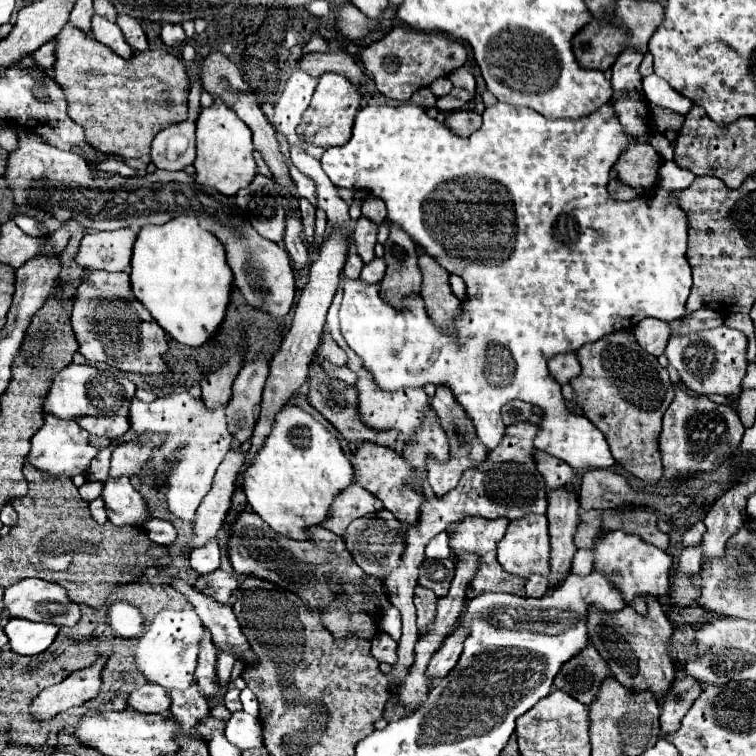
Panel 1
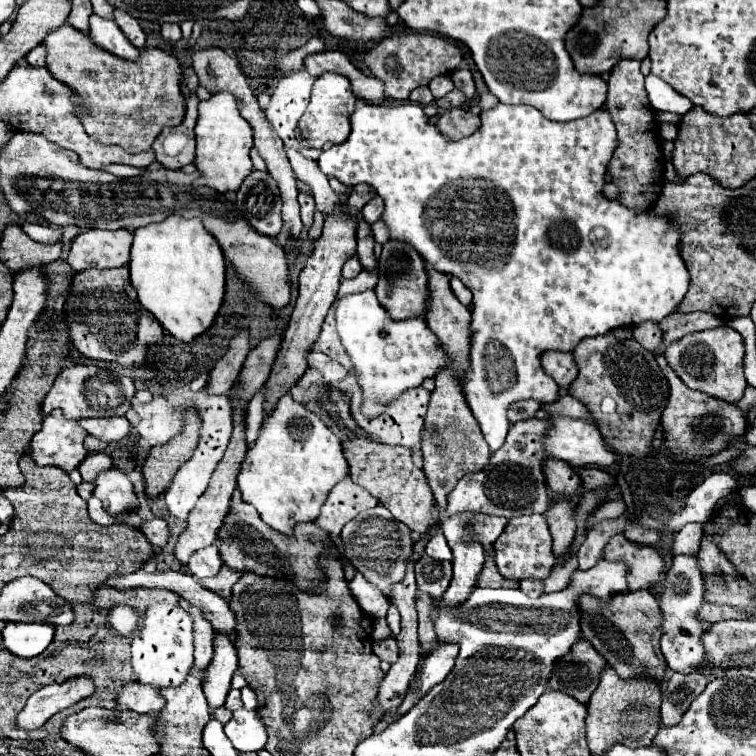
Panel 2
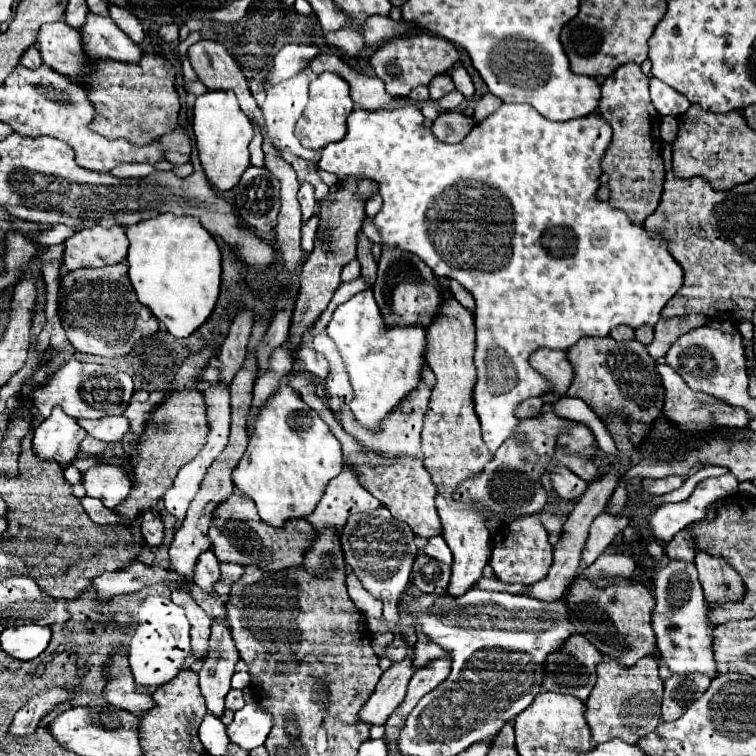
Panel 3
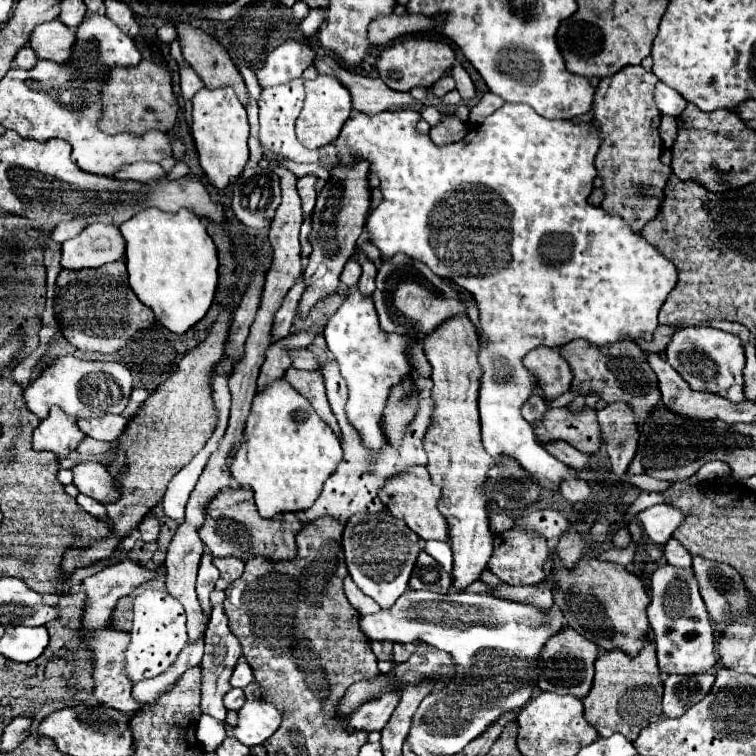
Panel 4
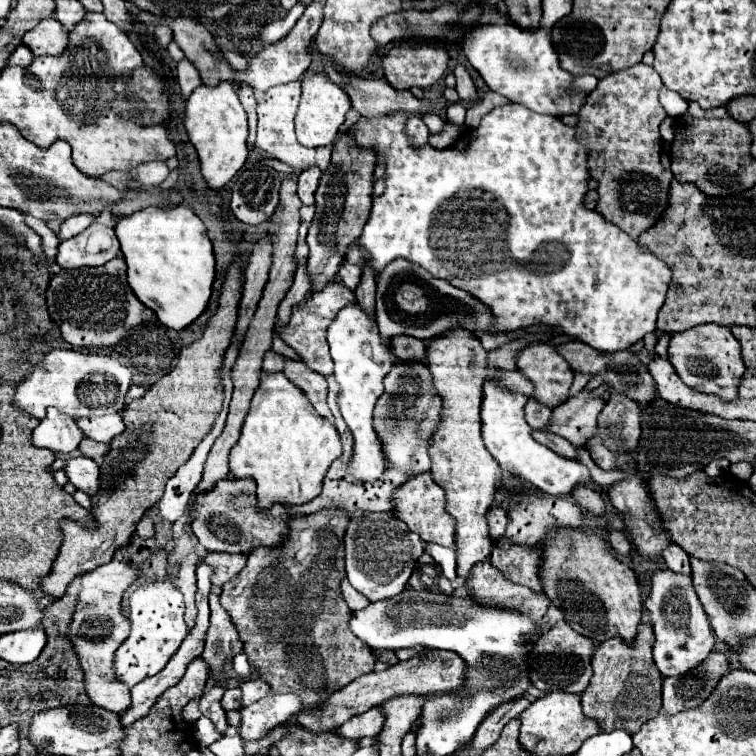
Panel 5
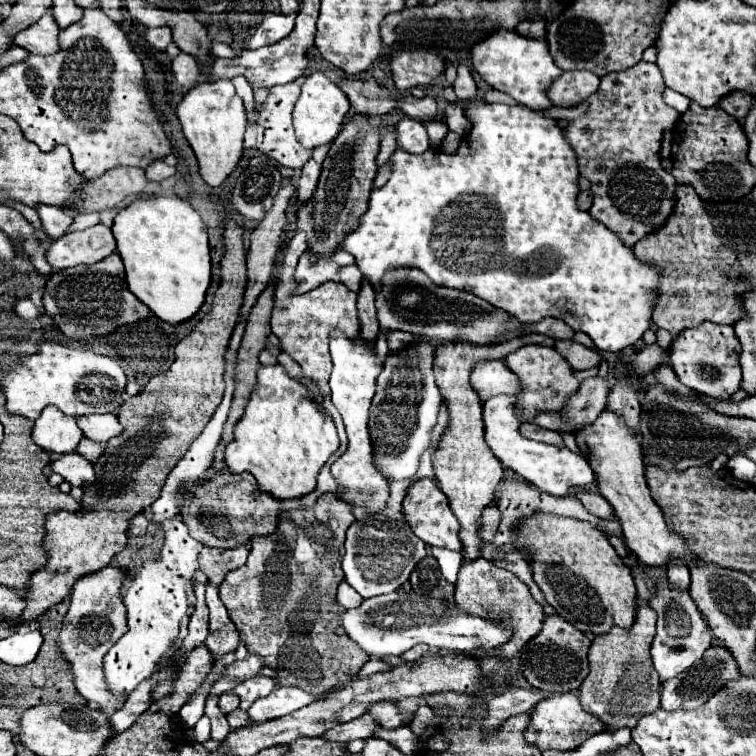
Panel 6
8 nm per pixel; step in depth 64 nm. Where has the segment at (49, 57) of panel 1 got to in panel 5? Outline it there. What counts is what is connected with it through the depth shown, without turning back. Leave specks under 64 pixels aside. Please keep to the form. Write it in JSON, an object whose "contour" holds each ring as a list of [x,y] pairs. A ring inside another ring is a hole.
{"contour":[[[18,46],[12,52],[12,56],[8,60],[8,66],[30,66],[32,60],[34,60],[34,54],[30,52],[30,48],[28,46]]]}

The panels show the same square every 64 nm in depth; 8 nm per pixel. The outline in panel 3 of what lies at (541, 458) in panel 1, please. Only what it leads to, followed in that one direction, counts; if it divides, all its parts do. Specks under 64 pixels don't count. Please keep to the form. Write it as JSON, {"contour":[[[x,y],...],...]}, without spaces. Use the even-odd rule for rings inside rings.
{"contour":[[[560,464],[550,468],[550,478],[552,478],[552,488],[564,500],[578,500],[588,486],[572,470],[568,470],[566,466],[560,466]]]}

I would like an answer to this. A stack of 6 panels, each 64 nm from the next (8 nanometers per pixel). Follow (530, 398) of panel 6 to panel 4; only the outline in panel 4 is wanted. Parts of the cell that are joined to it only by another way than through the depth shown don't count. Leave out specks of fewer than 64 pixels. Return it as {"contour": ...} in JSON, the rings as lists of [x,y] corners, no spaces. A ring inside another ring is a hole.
{"contour":[[[538,346],[524,356],[524,366],[536,374],[546,400],[554,400],[570,390],[572,370],[558,348]]]}

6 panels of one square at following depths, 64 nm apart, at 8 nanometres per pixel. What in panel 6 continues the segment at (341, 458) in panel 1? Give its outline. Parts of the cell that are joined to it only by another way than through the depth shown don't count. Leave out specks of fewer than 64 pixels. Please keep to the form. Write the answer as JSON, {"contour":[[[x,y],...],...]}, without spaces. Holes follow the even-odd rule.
{"contour":[[[280,364],[260,366],[258,384],[252,390],[234,434],[236,440],[226,448],[230,472],[250,472],[256,478],[260,492],[278,500],[304,498],[314,492],[318,472],[340,446],[332,416],[320,412],[310,398],[310,390],[292,380]]]}

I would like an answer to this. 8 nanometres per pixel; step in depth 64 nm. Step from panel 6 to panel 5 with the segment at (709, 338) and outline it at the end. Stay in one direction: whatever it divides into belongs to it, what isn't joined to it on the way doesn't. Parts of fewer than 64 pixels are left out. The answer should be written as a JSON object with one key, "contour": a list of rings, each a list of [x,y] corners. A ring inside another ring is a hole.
{"contour":[[[702,324],[672,334],[668,346],[668,360],[686,386],[698,392],[716,394],[722,400],[738,400],[738,384],[742,380],[744,362],[740,356],[738,340],[730,332],[730,328],[716,324]]]}

